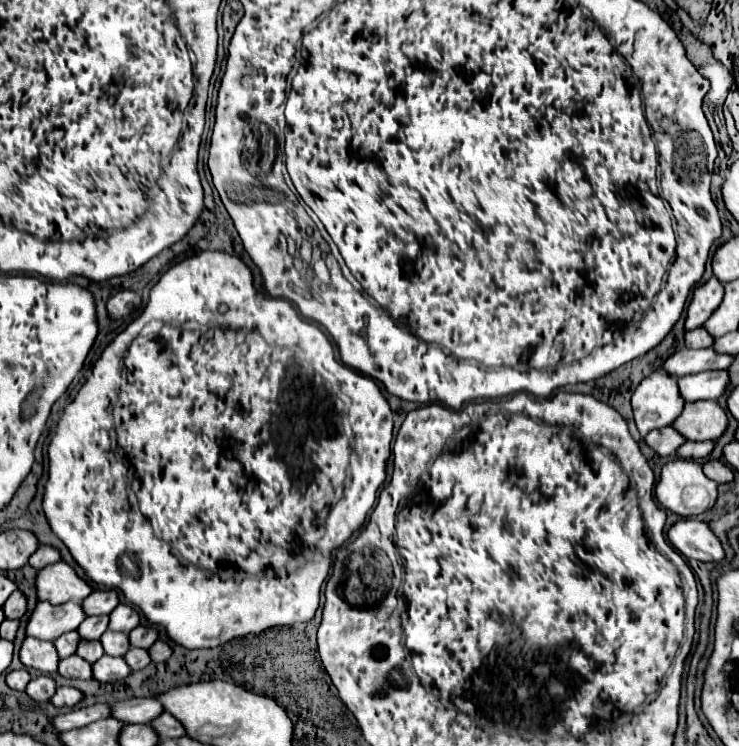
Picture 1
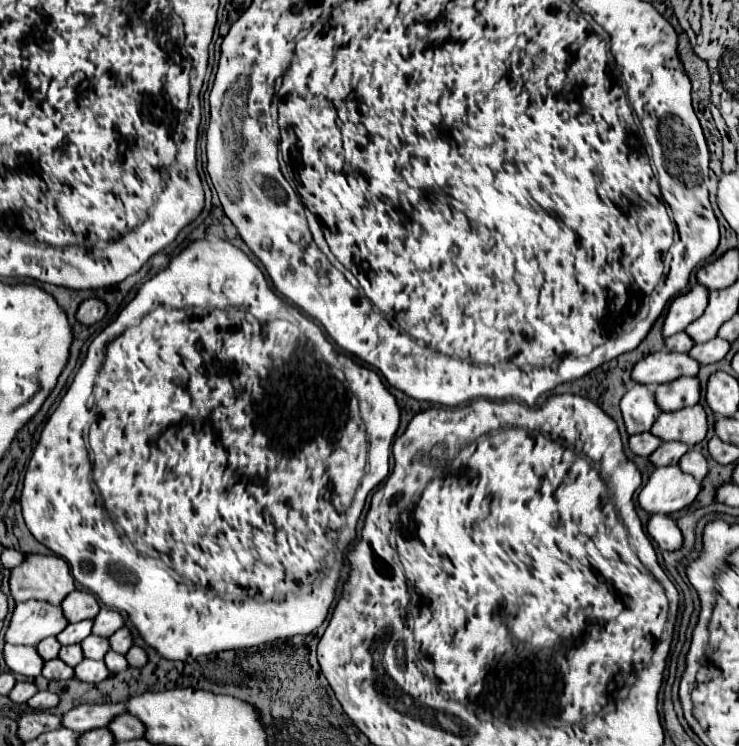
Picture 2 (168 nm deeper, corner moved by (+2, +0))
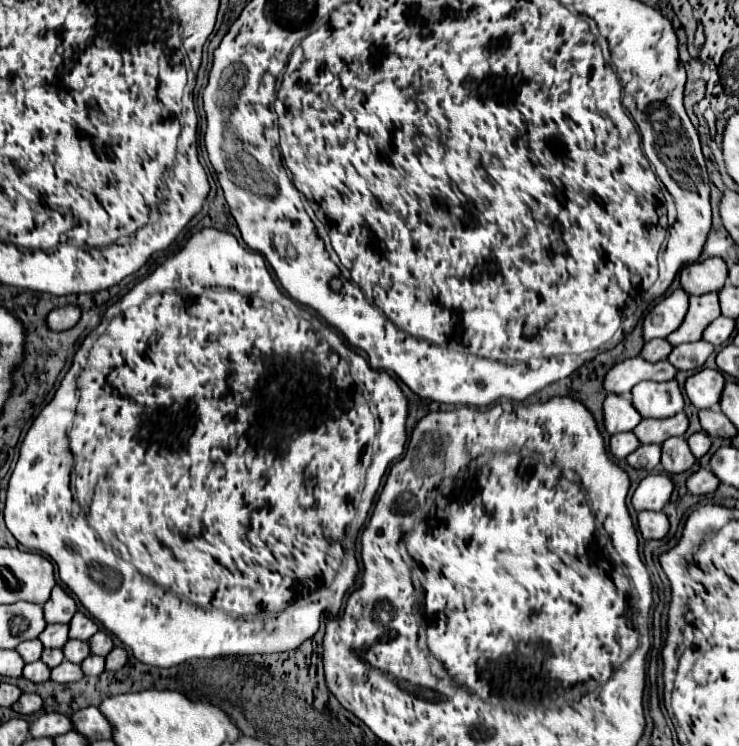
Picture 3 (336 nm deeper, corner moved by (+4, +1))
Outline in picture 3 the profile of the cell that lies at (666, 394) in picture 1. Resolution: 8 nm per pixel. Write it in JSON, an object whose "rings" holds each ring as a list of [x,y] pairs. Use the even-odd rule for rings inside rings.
{"rings":[[[608,394],[604,398],[602,408],[604,408],[604,428],[608,430],[608,434],[628,432],[642,420],[642,416],[638,416],[638,412],[634,410],[632,402],[618,394]]]}

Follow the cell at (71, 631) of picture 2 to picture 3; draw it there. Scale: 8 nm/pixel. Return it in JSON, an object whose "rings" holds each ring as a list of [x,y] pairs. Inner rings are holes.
{"rings":[[[48,624],[38,640],[44,644],[44,648],[62,648],[68,640],[68,624]]]}

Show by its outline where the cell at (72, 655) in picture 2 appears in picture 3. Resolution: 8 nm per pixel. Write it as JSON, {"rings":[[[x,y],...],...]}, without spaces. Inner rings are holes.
{"rings":[[[46,648],[46,650],[42,652],[40,660],[42,660],[46,666],[54,668],[56,664],[60,664],[60,662],[64,660],[64,656],[62,656],[62,650],[60,650],[60,648]]]}

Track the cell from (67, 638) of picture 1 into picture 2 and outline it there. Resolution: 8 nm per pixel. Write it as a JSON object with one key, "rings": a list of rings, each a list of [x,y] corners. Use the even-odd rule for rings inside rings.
{"rings":[[[46,637],[44,641],[40,641],[40,645],[36,649],[38,649],[40,657],[44,657],[44,661],[48,661],[48,659],[56,659],[58,657],[60,647],[62,645],[56,641],[56,637]]]}

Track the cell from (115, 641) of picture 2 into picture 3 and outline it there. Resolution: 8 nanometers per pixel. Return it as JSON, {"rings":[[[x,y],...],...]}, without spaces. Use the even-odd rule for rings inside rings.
{"rings":[[[98,630],[96,636],[92,636],[88,640],[90,644],[90,654],[98,654],[98,656],[106,656],[110,650],[112,650],[112,640],[108,636],[108,632],[104,630]]]}

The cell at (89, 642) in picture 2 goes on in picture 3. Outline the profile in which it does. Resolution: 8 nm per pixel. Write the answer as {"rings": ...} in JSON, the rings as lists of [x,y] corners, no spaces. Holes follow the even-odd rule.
{"rings":[[[68,640],[68,644],[62,646],[62,652],[64,652],[64,658],[74,664],[82,664],[82,660],[90,654],[88,642],[82,642],[82,640]]]}

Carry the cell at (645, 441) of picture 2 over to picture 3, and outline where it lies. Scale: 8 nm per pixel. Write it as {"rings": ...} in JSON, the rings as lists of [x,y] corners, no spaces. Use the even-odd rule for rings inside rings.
{"rings":[[[622,432],[622,434],[610,436],[610,452],[616,458],[626,458],[638,446],[640,446],[640,442],[638,442],[638,438],[632,432]]]}

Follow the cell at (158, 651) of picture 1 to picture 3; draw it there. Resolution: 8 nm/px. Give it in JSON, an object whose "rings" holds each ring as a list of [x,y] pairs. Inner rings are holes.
{"rings":[[[114,648],[108,656],[106,656],[106,670],[120,670],[126,664],[126,650],[122,648]]]}

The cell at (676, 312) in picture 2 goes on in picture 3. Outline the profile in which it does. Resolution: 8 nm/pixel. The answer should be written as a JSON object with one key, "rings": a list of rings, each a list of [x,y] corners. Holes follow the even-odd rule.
{"rings":[[[678,288],[664,300],[660,300],[646,316],[642,322],[642,336],[644,340],[652,338],[666,338],[668,334],[678,328],[686,316],[688,310],[688,294]]]}

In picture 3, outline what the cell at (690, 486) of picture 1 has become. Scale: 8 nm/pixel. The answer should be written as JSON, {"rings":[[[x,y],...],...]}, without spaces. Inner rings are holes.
{"rings":[[[650,474],[636,488],[632,496],[632,506],[636,508],[636,512],[662,510],[664,504],[670,500],[672,490],[674,484],[666,474]]]}

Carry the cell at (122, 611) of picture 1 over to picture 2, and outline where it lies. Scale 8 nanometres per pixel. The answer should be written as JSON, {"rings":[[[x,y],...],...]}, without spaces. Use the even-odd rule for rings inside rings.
{"rings":[[[102,607],[94,619],[92,633],[100,637],[110,637],[112,633],[116,633],[116,629],[122,629],[122,627],[124,627],[124,617],[114,609]]]}

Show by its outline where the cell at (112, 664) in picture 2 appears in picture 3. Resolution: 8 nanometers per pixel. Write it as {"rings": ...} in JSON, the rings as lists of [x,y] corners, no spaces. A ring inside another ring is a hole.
{"rings":[[[86,656],[86,660],[80,664],[84,676],[98,676],[104,672],[104,658],[102,656]]]}

